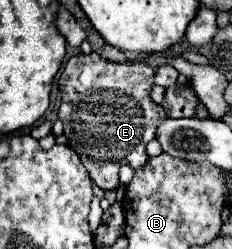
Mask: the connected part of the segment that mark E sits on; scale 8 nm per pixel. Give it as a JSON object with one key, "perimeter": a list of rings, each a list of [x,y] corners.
{"perimeter":[[[96,52],[84,56],[74,56],[66,62],[64,72],[60,74],[58,86],[62,92],[62,104],[58,110],[58,118],[64,124],[64,136],[68,138],[68,146],[80,156],[84,168],[88,170],[90,178],[102,190],[116,190],[118,188],[118,168],[128,164],[132,168],[142,168],[148,162],[148,154],[144,146],[154,138],[154,102],[150,100],[150,88],[140,86],[140,70],[150,70],[150,64],[144,60],[128,60],[128,62],[112,62]]]}

